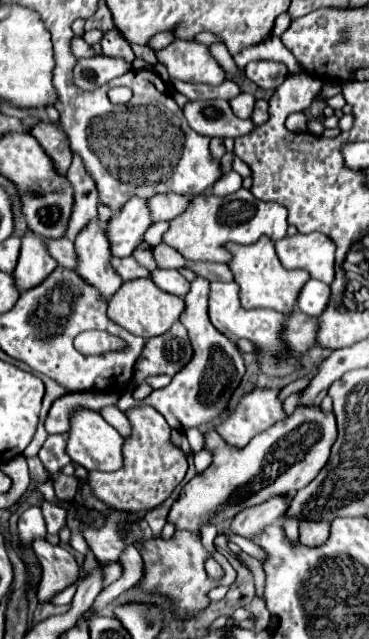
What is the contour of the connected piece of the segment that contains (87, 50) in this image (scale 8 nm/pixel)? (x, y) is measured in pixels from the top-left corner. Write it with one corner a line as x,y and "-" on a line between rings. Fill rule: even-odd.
74,37
74,41
72,41
72,53
76,57
94,57
96,55
96,51
90,45
86,45
80,37

